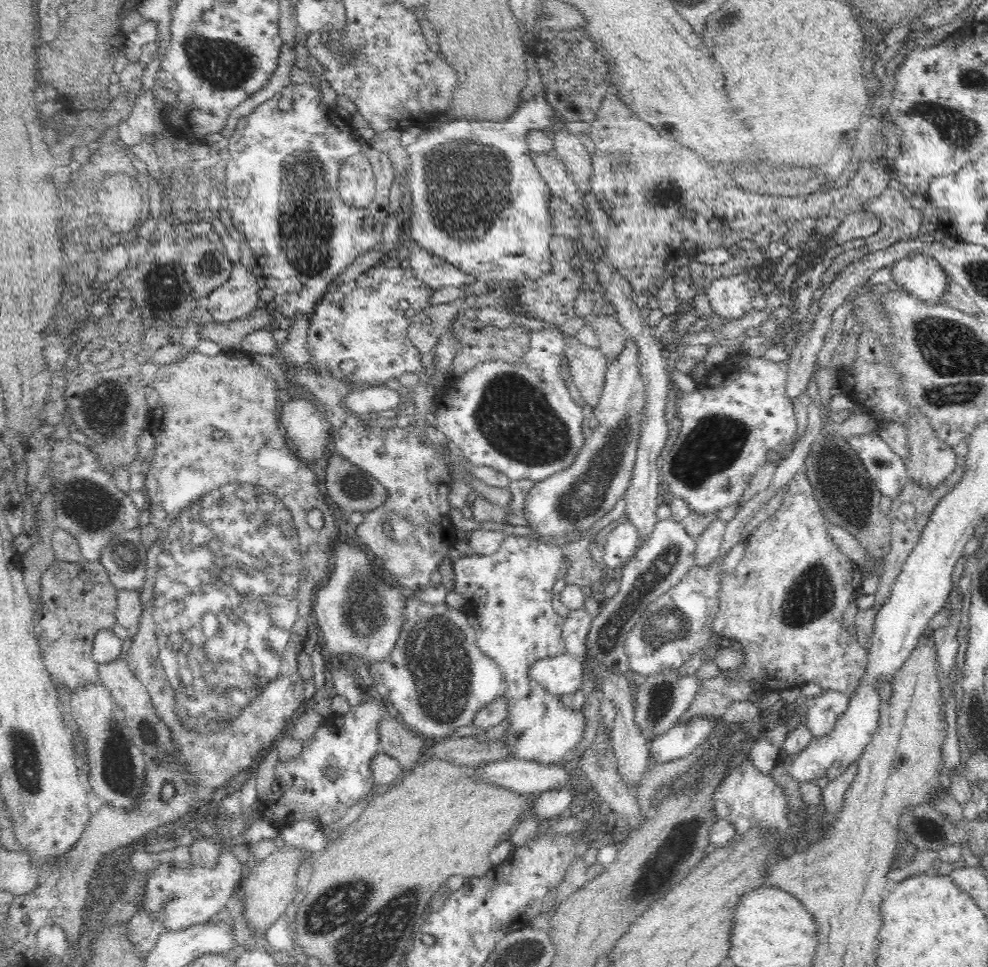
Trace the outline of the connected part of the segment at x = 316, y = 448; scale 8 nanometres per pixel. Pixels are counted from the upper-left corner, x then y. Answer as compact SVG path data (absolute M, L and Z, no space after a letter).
M294 397L292 401L284 403L281 407L279 424L282 426L283 435L298 448L296 455L300 460L311 465L316 457L322 456L332 426L325 421L322 409L315 401Z

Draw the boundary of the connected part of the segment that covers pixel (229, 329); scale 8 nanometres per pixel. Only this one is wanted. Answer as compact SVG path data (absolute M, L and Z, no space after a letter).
M261 304L252 314L228 324L205 323L201 327L201 333L204 338L210 338L224 350L230 347L240 350L248 334L269 327L272 320L273 316L270 311L266 309L265 304Z

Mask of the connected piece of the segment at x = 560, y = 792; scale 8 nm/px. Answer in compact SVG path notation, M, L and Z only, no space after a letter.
M569 788L544 791L534 799L533 816L543 822L556 816L567 815L572 800L573 794Z

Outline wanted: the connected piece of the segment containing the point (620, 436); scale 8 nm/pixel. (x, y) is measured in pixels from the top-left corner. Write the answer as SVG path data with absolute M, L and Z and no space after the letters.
M627 338L624 350L613 361L609 362L605 372L604 388L600 402L594 407L592 416L599 421L596 428L592 429L584 440L584 446L580 454L576 456L574 464L566 470L554 473L552 476L537 482L525 498L525 518L528 527L542 542L562 542L568 532L582 531L585 533L593 527L595 522L600 521L605 514L616 506L621 498L624 498L628 490L636 464L637 446L641 433L643 412L646 406L646 393L643 380L641 379L640 349L636 341Z

